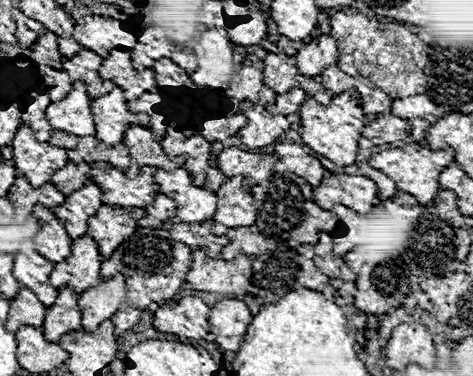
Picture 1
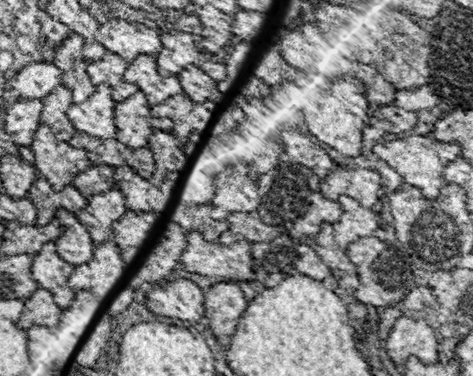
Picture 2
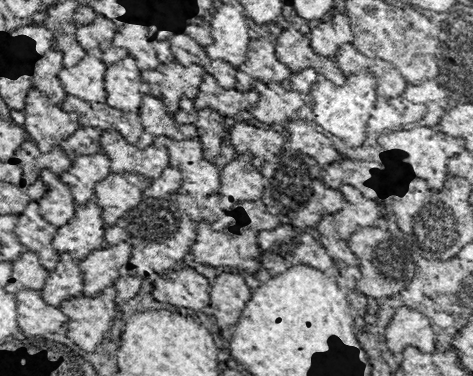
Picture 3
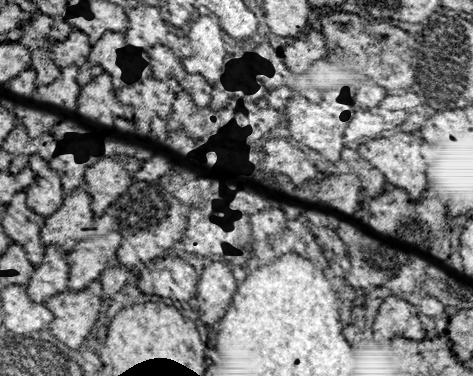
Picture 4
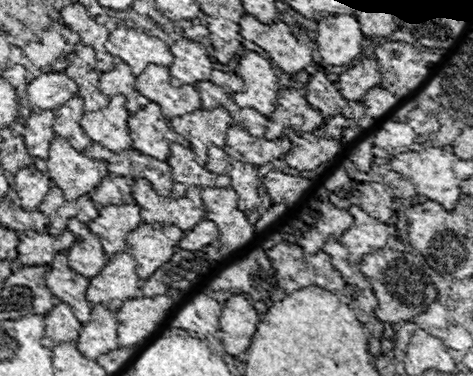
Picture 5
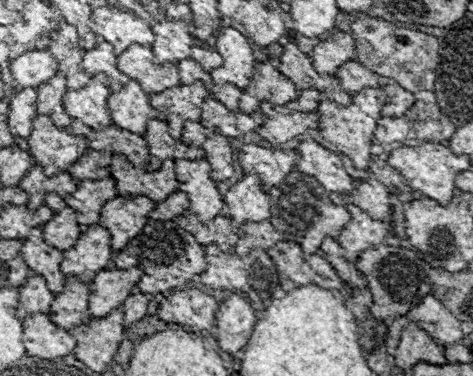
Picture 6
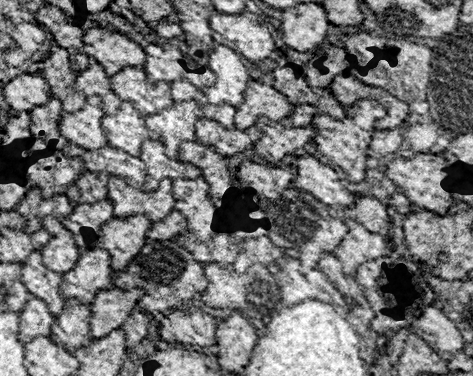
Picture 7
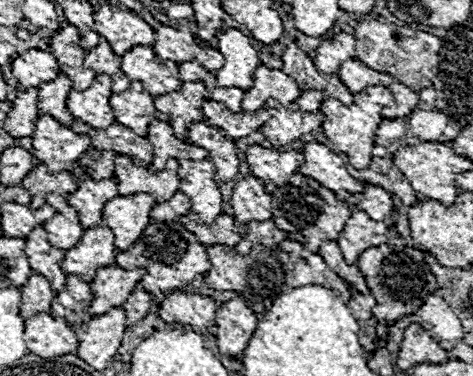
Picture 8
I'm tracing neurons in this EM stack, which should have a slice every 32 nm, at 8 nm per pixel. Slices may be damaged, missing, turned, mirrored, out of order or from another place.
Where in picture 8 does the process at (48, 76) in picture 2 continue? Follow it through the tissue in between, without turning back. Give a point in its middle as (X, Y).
(33, 68)

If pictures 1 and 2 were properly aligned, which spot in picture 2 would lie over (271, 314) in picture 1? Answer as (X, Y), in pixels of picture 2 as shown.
(267, 300)

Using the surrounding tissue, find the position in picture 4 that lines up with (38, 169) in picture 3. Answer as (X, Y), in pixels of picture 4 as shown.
(26, 156)

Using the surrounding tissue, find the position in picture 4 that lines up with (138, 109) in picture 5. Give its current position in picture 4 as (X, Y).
(91, 80)

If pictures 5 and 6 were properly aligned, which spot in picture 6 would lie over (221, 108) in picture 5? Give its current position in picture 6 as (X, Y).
(197, 83)

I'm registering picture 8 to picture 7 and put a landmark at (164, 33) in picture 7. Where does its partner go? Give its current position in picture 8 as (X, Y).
(174, 13)

